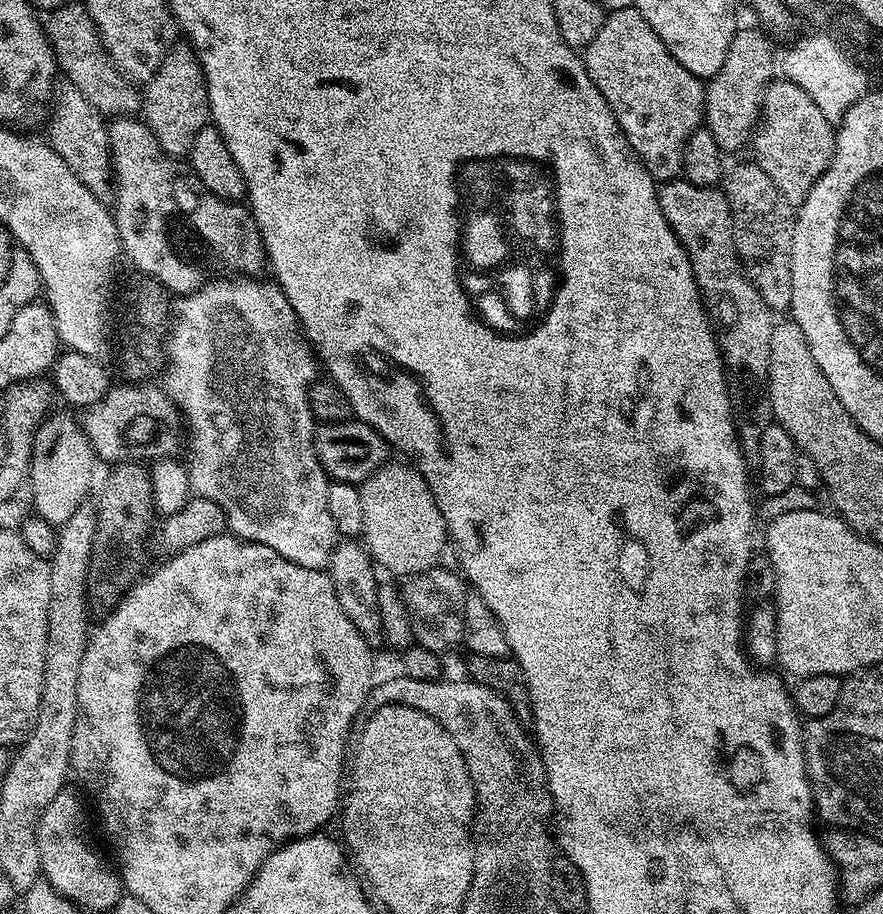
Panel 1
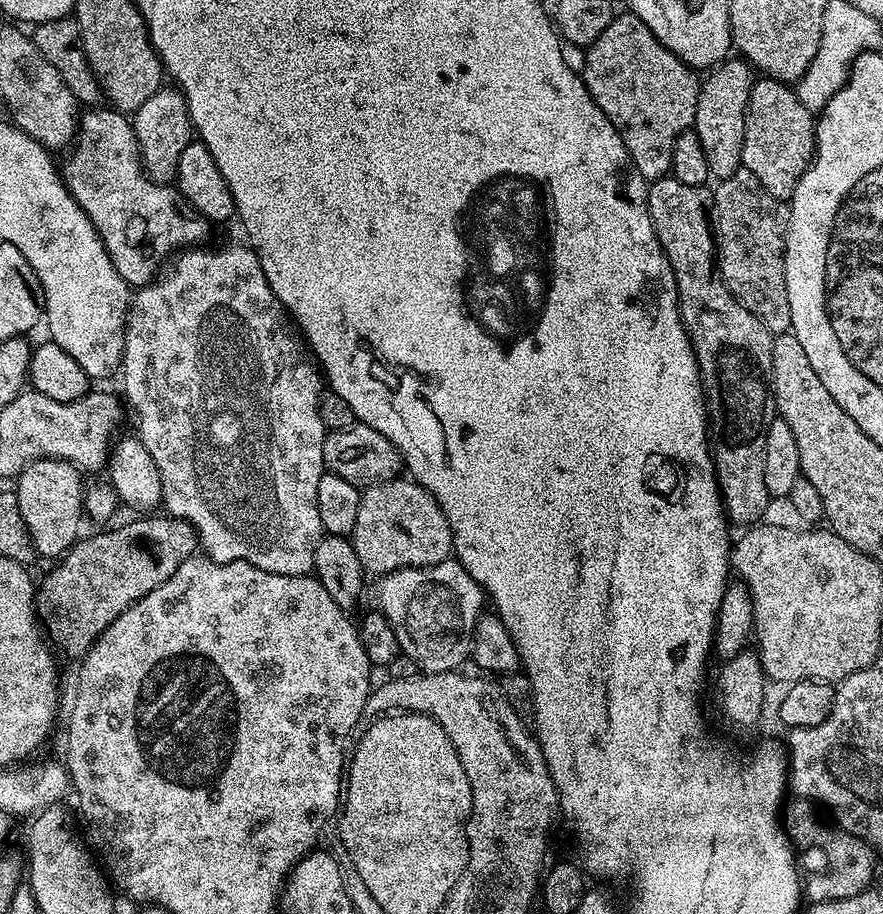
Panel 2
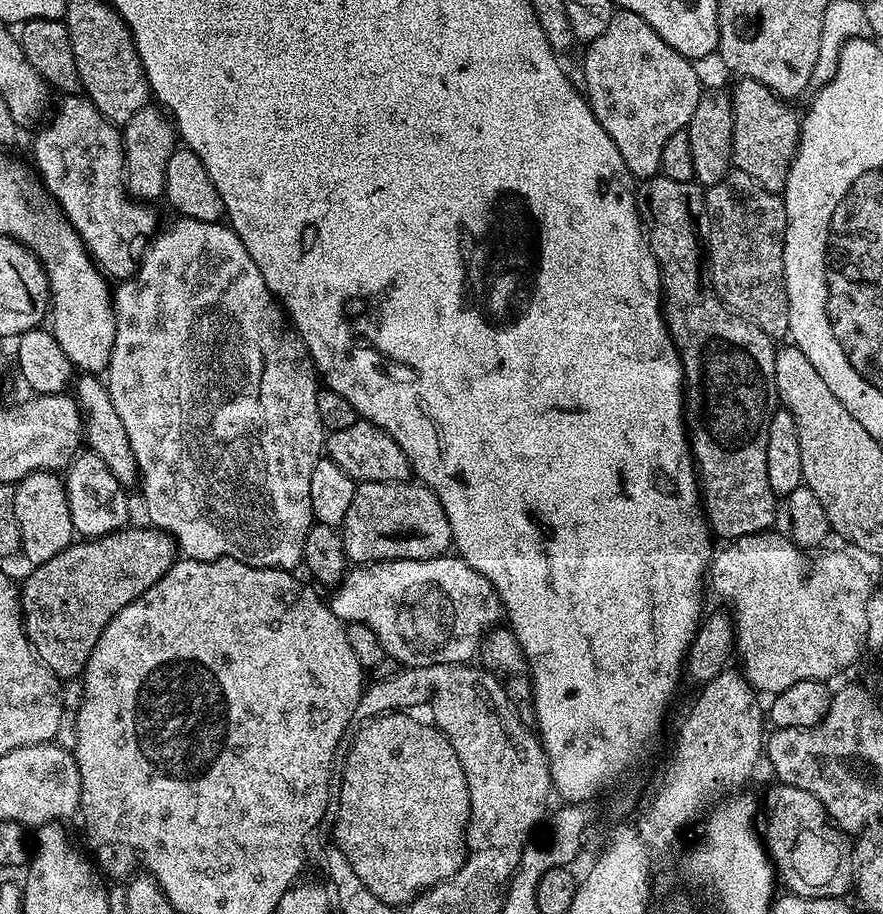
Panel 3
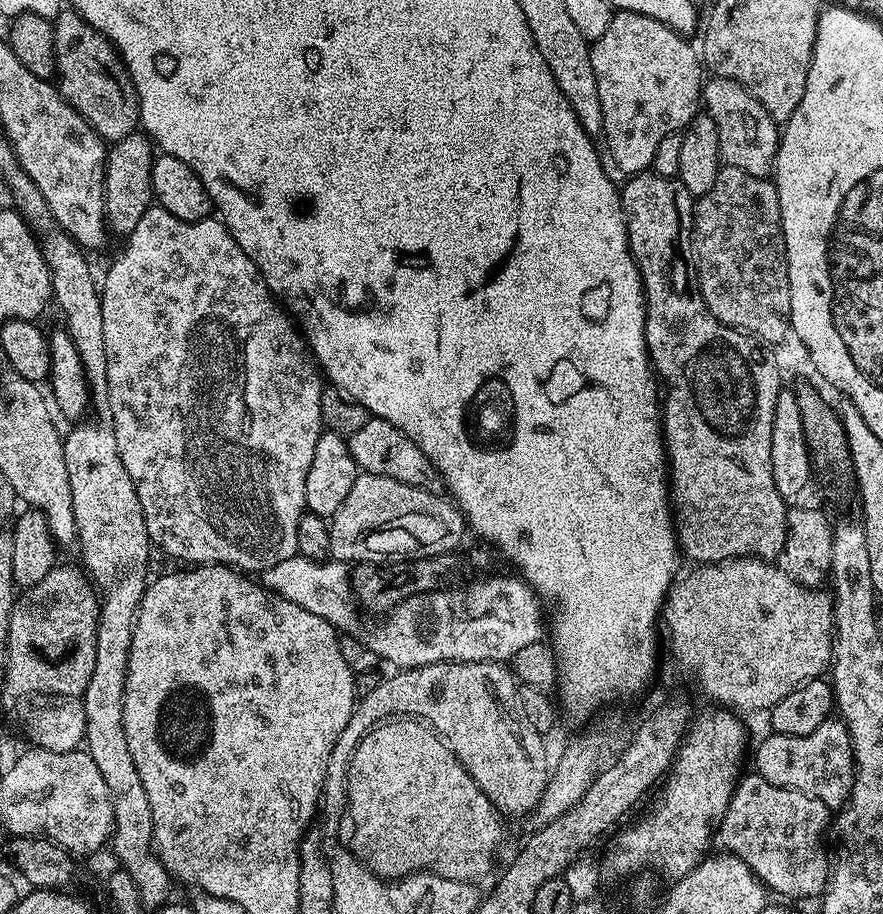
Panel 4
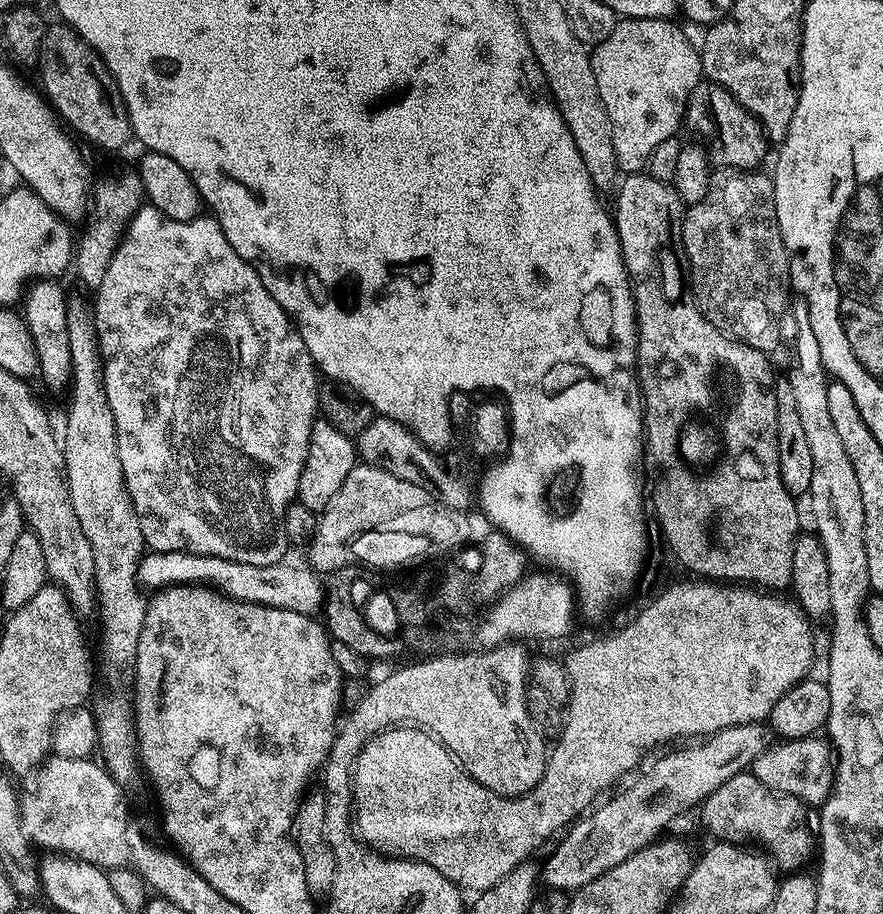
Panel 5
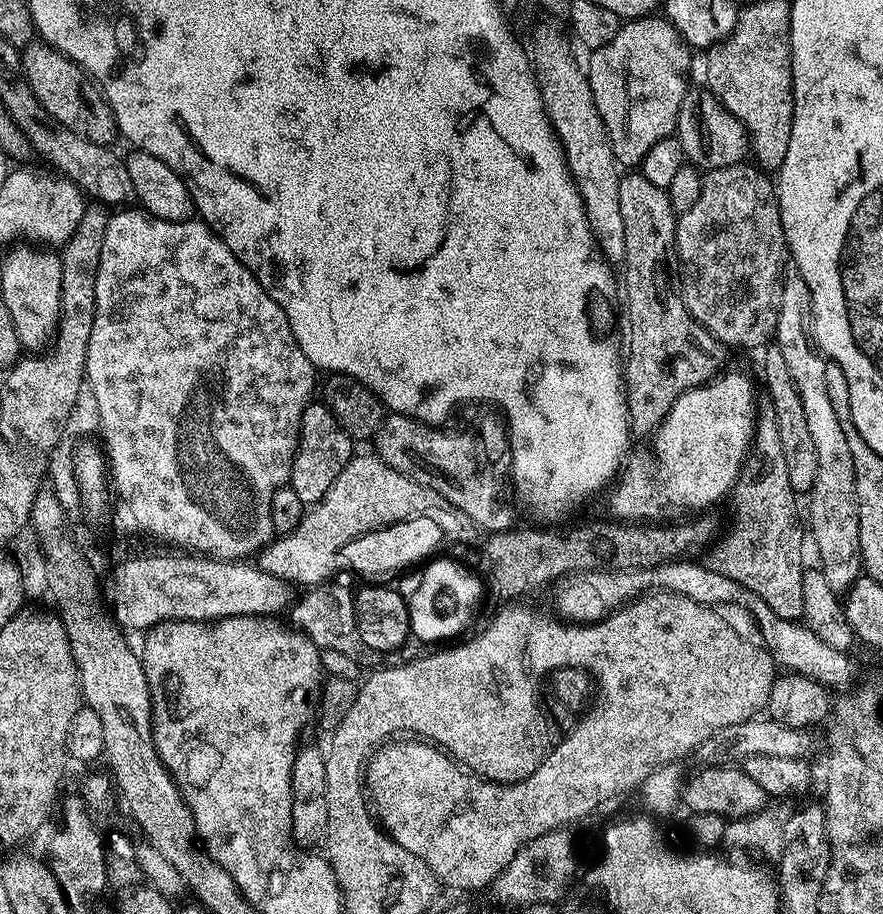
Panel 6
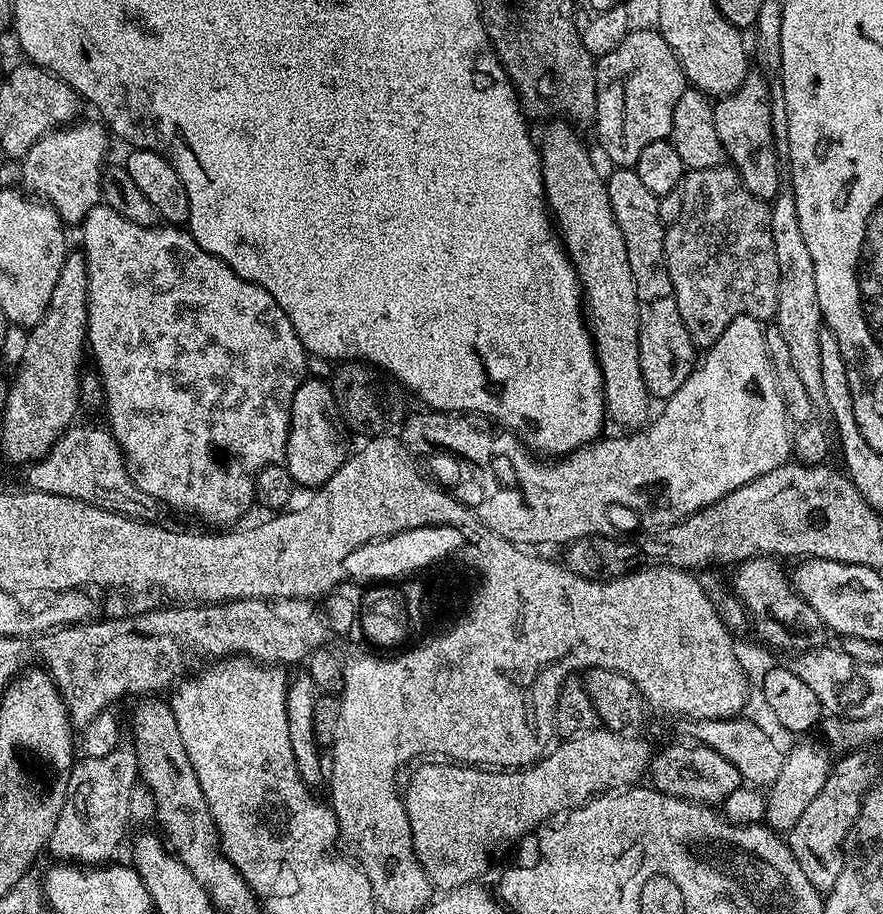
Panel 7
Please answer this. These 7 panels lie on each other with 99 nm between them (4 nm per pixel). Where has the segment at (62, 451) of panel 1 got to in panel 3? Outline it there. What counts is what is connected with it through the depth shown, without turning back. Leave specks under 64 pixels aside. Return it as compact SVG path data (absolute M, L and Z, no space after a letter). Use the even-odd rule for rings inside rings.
M55 471L32 472L15 485L14 514L18 514L20 552L35 566L54 558L74 540L74 529L68 505L68 489Z

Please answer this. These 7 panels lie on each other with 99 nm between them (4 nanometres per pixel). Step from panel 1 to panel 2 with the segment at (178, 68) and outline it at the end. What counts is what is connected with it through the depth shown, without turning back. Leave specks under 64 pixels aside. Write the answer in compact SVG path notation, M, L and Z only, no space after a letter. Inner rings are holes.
M161 86L131 117L136 145L140 147L140 163L149 180L155 184L172 184L182 150L192 143L194 129L184 94L175 86Z

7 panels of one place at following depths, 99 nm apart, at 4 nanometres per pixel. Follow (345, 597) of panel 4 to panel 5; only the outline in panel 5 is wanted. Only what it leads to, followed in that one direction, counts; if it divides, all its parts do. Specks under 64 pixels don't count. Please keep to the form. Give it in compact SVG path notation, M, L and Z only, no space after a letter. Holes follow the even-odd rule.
M187 550L183 552L149 551L140 557L136 579L141 589L144 590L148 590L148 588L167 590L177 586L207 586L229 600L241 600L246 604L261 604L271 608L294 610L298 614L315 617L326 600L325 585L311 567L305 566L303 563L301 563L302 565L288 563L250 566L226 558L199 556Z

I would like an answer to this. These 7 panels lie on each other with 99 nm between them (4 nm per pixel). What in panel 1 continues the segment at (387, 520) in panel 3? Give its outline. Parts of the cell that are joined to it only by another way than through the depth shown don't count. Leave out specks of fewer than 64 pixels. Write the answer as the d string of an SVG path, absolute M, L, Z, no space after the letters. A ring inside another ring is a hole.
M389 462L359 485L362 498L362 543L381 569L411 578L441 563L444 544L449 543L442 510L434 502L430 486L415 467Z

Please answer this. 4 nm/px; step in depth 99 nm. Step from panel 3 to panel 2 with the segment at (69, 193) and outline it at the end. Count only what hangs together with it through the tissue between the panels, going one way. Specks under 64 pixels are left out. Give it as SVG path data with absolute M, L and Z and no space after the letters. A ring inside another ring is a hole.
M92 106L85 112L88 113L79 117L72 157L65 168L63 165L62 179L102 238L106 254L110 254L110 262L114 262L114 270L118 270L118 274L130 286L150 284L158 272L156 263L171 248L184 250L199 245L203 241L200 239L210 228L209 221L186 210L184 197L172 184L155 184L148 179L140 163L140 147L136 145L132 121L125 113L117 112L111 106Z

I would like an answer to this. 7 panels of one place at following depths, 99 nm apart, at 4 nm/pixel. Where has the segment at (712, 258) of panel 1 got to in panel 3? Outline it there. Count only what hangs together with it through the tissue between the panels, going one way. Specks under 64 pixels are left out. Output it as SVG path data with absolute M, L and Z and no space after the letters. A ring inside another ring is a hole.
M657 174L639 181L635 193L636 213L660 267L664 325L668 327L668 337L680 356L680 369L684 372L684 426L700 485L704 518L709 529L724 542L769 531L775 525L772 523L776 520L778 504L774 490L770 490L770 477L766 475L766 437L770 435L770 418L778 407L774 382L777 345L773 337L736 315L706 287L702 275L702 241L694 216L692 220L692 200L701 199L701 189L695 183L674 182L674 178Z

